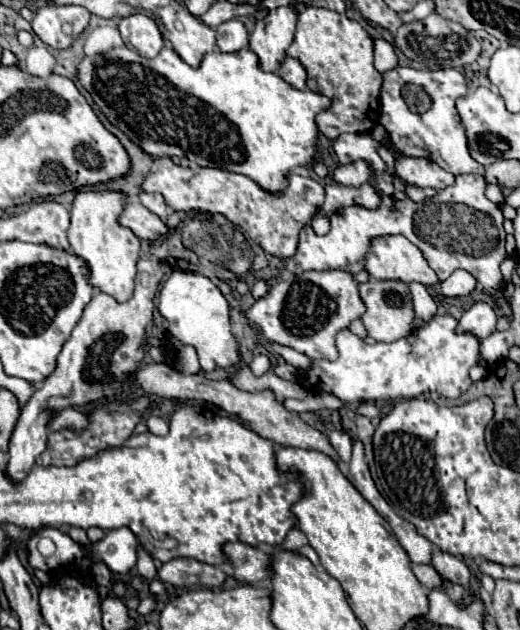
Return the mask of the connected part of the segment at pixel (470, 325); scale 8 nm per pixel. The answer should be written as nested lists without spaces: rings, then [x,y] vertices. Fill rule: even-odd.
[[[474,303],[458,321],[456,333],[472,333],[478,339],[488,337],[496,329],[496,313],[494,307],[488,303]]]

